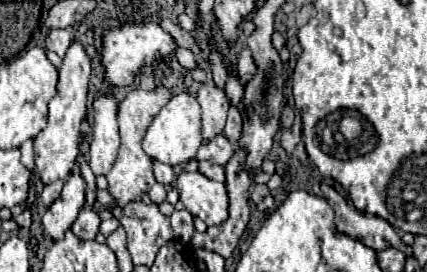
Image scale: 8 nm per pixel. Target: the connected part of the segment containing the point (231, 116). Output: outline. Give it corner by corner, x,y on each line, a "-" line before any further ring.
230,106
230,112
228,112
228,120
226,120
226,128
224,128
224,136
236,144
238,138
242,134
242,118
240,118
240,112
236,106

